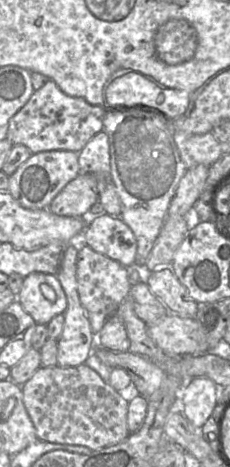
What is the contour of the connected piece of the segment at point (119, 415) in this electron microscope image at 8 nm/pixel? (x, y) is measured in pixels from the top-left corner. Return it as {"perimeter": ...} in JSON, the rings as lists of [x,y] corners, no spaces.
{"perimeter":[[[86,364],[40,367],[21,388],[39,440],[98,450],[118,444],[131,434],[127,426],[129,394],[114,389]]]}

